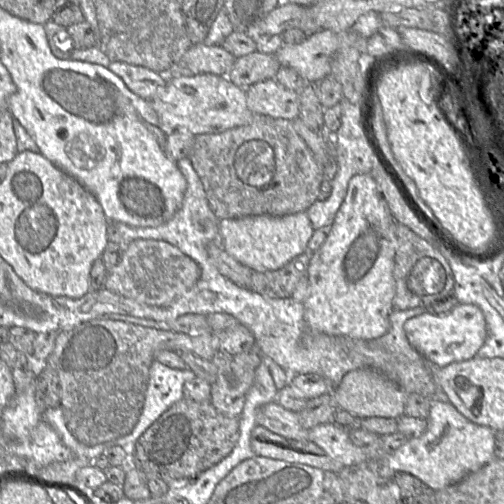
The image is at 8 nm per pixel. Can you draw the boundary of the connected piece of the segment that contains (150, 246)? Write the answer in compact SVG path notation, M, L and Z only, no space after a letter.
M137 239L123 251L117 265L108 272L105 288L150 306L171 305L198 281L201 270L189 257L166 241Z

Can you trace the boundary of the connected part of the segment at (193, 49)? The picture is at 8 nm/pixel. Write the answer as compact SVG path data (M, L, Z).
M192 44L180 59L193 74L226 76L236 58L220 45Z

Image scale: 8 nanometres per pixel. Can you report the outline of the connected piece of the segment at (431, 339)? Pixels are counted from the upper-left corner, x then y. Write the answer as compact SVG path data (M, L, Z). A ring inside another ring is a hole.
M458 304L447 314L423 313L408 319L403 328L413 349L425 361L432 362L440 368L474 358L487 337L484 315L472 304Z

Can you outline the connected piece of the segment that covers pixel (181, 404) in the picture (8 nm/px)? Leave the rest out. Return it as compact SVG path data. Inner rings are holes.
M183 397L165 411L136 441L135 466L144 474L155 474L161 477L166 483L178 479L195 479L228 456L238 438L238 418L230 418L219 413L210 400L197 402Z

